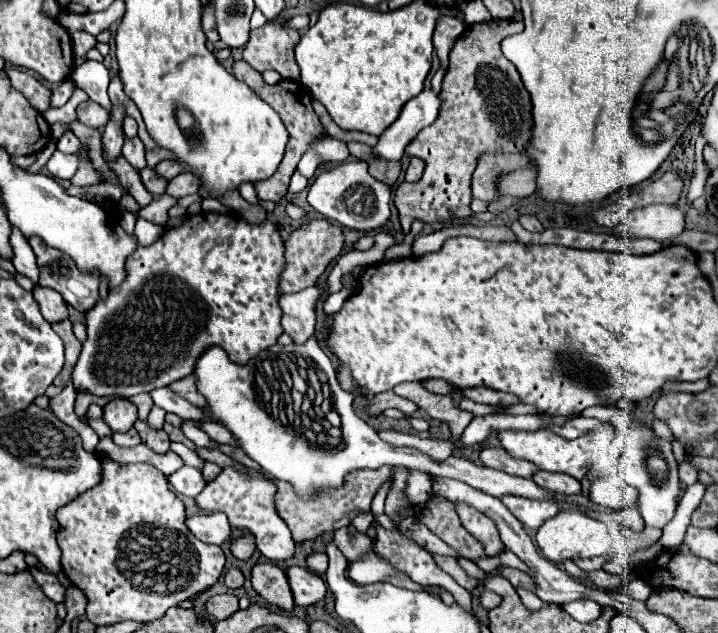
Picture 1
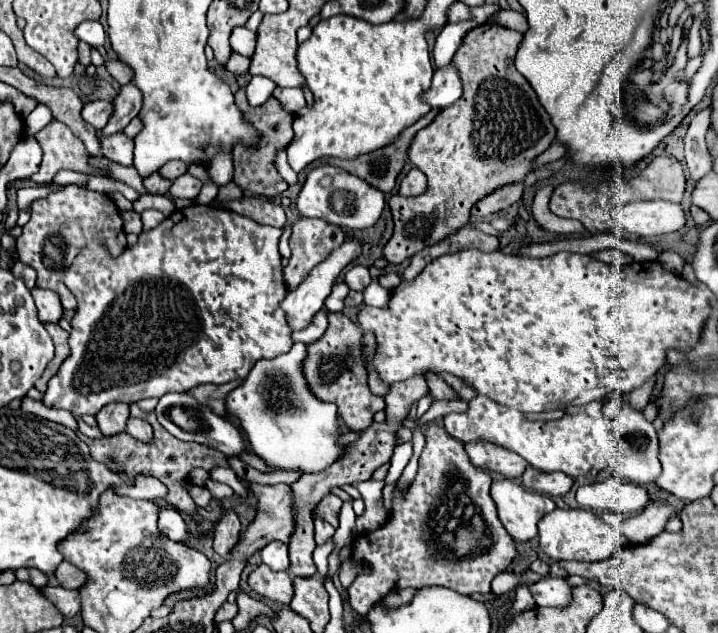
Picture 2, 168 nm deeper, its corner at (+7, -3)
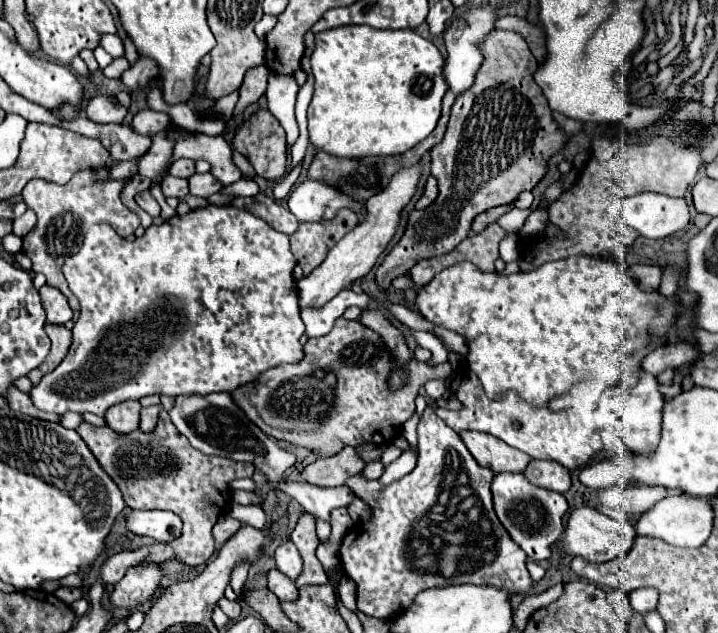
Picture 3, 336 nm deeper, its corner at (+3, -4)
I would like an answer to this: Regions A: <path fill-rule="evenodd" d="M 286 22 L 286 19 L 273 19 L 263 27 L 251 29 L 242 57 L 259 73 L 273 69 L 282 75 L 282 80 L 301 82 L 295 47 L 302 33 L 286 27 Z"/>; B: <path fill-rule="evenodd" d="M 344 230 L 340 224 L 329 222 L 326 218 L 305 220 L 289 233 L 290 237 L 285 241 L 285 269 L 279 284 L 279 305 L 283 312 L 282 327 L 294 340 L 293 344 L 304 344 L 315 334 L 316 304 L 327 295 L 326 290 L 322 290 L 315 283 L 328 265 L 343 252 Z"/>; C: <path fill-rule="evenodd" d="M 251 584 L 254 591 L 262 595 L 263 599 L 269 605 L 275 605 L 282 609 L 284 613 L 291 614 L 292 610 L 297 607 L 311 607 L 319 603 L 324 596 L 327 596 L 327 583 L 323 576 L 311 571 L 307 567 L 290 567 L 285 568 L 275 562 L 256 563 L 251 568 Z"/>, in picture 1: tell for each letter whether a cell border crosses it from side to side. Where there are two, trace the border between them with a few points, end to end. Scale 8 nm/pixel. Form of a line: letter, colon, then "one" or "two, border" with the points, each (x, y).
A: one
B: two, border (314, 285), (295, 292), (283, 292), (281, 294)
C: two, border (286, 569), (285, 573), (295, 605)

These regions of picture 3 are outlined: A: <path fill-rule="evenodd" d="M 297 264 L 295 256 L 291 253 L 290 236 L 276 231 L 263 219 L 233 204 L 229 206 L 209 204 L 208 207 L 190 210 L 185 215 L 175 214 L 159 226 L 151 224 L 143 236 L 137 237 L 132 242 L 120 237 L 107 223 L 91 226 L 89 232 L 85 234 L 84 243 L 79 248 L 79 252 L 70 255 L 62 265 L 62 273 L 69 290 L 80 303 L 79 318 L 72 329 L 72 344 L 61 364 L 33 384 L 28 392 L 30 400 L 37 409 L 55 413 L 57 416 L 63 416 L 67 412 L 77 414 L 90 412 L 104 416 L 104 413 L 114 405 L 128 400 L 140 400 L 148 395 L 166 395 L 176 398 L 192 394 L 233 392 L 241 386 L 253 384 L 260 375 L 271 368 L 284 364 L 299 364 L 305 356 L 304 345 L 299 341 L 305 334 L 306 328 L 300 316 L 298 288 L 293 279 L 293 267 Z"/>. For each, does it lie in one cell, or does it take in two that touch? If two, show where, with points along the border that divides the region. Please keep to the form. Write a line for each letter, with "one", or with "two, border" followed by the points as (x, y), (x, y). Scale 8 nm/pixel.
A: one

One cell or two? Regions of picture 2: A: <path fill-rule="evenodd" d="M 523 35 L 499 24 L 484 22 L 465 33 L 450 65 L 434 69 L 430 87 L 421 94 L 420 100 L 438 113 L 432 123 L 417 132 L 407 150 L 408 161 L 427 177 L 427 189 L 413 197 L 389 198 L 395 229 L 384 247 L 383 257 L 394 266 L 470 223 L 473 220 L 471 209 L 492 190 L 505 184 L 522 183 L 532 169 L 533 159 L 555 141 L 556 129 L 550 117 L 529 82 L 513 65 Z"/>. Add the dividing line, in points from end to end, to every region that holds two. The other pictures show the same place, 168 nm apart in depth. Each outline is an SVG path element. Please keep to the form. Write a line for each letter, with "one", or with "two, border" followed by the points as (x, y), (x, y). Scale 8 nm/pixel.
A: two, border (451, 63), (460, 81), (461, 95), (447, 107), (438, 111)

